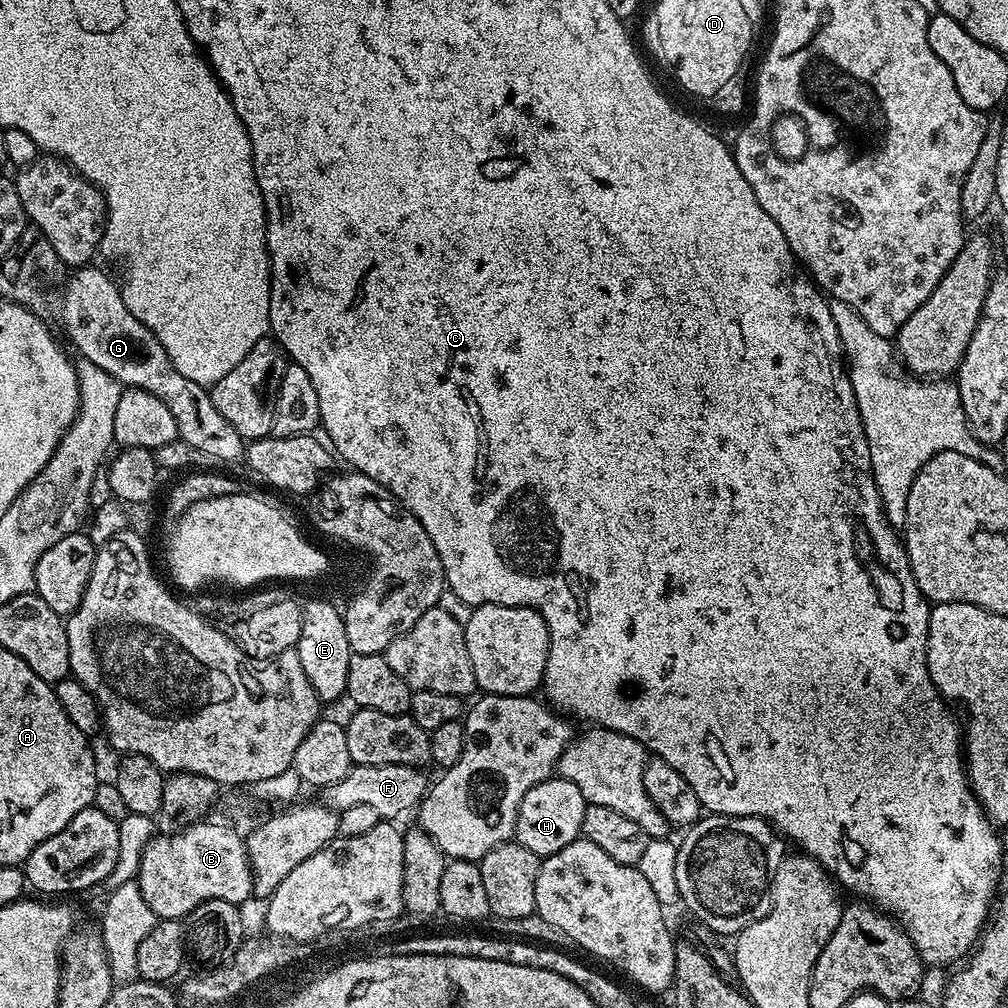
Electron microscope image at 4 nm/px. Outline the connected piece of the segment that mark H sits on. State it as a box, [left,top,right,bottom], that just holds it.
[515,778,588,858]

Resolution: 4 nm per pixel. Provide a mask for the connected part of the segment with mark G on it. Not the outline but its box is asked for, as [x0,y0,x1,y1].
[60,267,246,461]

